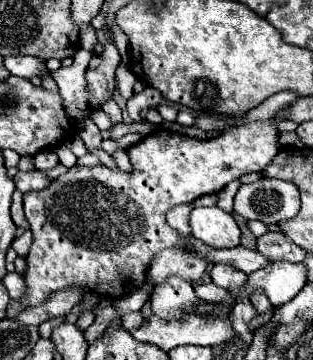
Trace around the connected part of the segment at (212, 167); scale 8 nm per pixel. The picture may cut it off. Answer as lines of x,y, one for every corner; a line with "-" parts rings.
251,122
239,128
233,128
231,132
219,134
211,140
197,140
189,138
185,134
173,132
173,130
157,130
141,142
133,144
129,148
129,162
133,166
131,172
123,172
119,168
107,168
103,164
97,164
93,168
79,168
73,166
67,174
59,176
51,182
49,188
41,192
29,192
23,194
23,210
25,218
29,222
29,230
33,234
33,244
27,254
27,272
25,272
25,296
19,300
21,308
43,304
53,292
65,290
69,286
81,286
89,292
95,292
99,296
105,296
109,300
119,300
133,290
141,288
147,280
147,270
151,264
151,258
159,254
165,248
185,248
201,258
205,258
211,264
223,262
229,264
245,274
251,274
259,268
263,268
269,260
261,256
255,250
247,250
243,246
229,248
229,250
215,250
193,236
181,236
175,232
167,220
165,214
179,204
189,204
195,198
203,194
217,194
223,190
231,180
249,174
249,172
261,172
271,158
279,152
279,132
269,122

